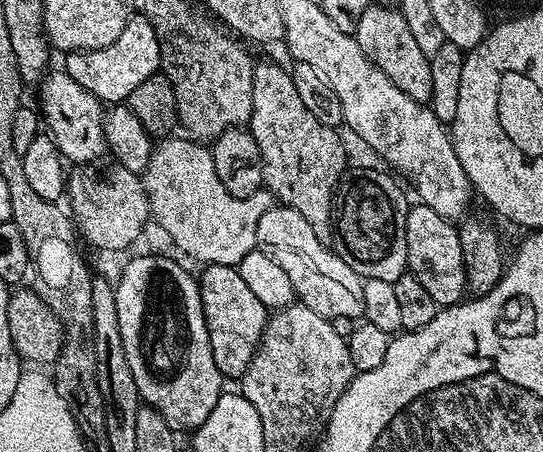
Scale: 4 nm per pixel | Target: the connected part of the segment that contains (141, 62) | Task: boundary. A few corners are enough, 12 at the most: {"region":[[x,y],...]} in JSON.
{"region":[[135,16],[115,44],[64,55],[63,69],[121,104],[161,65],[155,28]]}

